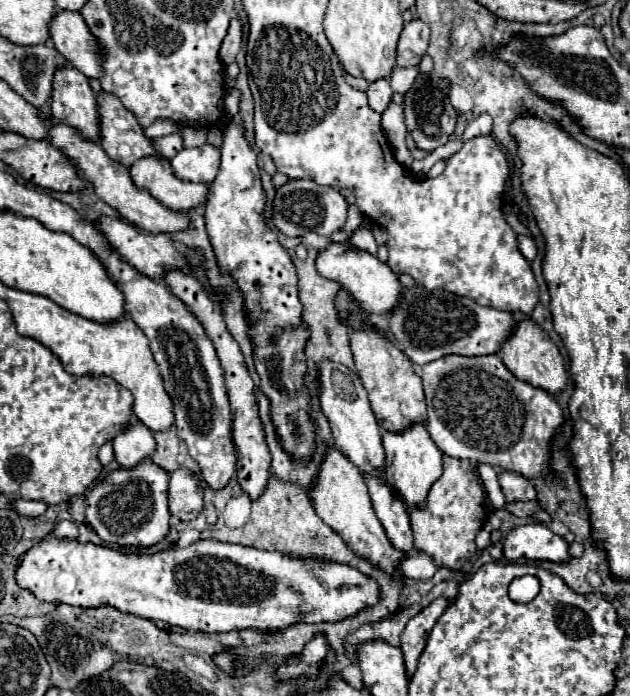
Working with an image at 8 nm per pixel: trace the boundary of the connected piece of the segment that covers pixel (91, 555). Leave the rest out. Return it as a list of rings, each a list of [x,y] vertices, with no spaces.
[[[43,538],[19,558],[15,580],[43,602],[59,604],[61,600],[61,604],[81,608],[113,606],[147,620],[209,634],[245,628],[275,632],[301,622],[339,622],[359,614],[365,606],[375,606],[377,590],[381,590],[373,578],[353,570],[353,566],[341,566],[339,562],[325,562],[321,558],[289,558],[287,554],[217,540],[201,540],[187,548],[169,548],[155,554],[125,554],[107,546],[81,544],[77,540]]]

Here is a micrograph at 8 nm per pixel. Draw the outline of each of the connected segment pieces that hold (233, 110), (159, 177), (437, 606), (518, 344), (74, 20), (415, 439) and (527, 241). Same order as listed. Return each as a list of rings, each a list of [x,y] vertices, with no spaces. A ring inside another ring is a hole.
[[[233,88],[227,96],[225,96],[225,112],[227,116],[235,116],[239,112],[239,90]]]
[[[147,156],[137,160],[129,170],[137,188],[149,190],[153,198],[171,210],[187,212],[205,206],[207,202],[209,186],[179,180],[173,174],[167,158]]]
[[[437,598],[433,604],[423,608],[415,618],[411,618],[407,622],[407,626],[401,634],[401,650],[403,650],[403,656],[405,656],[407,678],[413,678],[413,674],[417,670],[417,660],[419,660],[419,656],[425,648],[425,642],[427,642],[427,634],[435,626],[437,618],[445,612],[447,604],[449,602],[445,598]]]
[[[531,318],[517,322],[517,330],[513,330],[513,334],[509,336],[509,342],[505,342],[505,346],[501,346],[499,350],[501,360],[505,362],[505,366],[523,382],[529,382],[531,386],[543,388],[549,394],[557,394],[565,388],[567,384],[567,372],[563,366],[563,356],[557,348],[557,344],[549,338],[549,334]]]
[[[61,10],[49,26],[51,38],[55,48],[67,58],[67,62],[77,68],[79,72],[83,72],[87,78],[99,80],[101,78],[101,50],[95,48],[97,46],[97,38],[91,34],[91,30],[85,26],[85,20],[81,18],[81,14],[77,12],[69,12],[69,10]]]
[[[411,424],[401,432],[383,432],[383,448],[387,454],[387,472],[393,478],[393,488],[407,506],[423,506],[431,484],[441,476],[443,454],[431,440],[423,424]]]
[[[519,234],[519,236],[517,236],[517,244],[519,244],[521,254],[523,254],[527,260],[533,260],[533,258],[535,258],[535,254],[537,254],[537,246],[535,246],[535,242],[533,242],[529,236]]]

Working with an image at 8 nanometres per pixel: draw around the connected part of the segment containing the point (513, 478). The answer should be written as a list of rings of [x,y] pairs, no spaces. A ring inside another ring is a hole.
[[[501,472],[499,474],[499,484],[503,488],[503,494],[505,494],[507,502],[535,500],[533,486],[527,482],[525,476],[521,476],[517,472]]]

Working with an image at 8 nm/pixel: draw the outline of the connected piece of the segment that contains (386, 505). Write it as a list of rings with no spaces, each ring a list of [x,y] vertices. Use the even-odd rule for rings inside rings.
[[[365,476],[365,484],[369,488],[375,514],[381,520],[385,534],[387,534],[389,542],[393,544],[393,548],[403,552],[403,554],[411,552],[413,534],[411,534],[411,526],[409,526],[407,506],[399,498],[393,496],[393,492],[385,484],[385,480]]]

